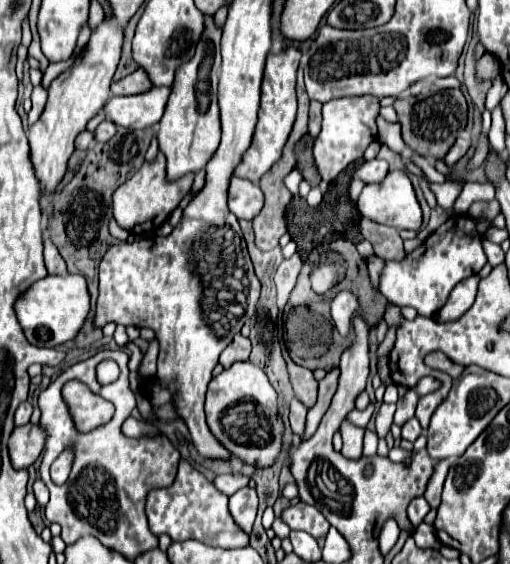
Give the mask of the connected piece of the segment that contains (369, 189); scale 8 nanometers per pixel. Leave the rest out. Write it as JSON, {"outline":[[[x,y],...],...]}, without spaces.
{"outline":[[[391,171],[383,183],[369,183],[363,187],[359,199],[357,199],[357,209],[363,217],[377,221],[381,225],[389,225],[395,229],[413,229],[417,231],[421,227],[421,207],[417,203],[413,185],[403,171]]]}

